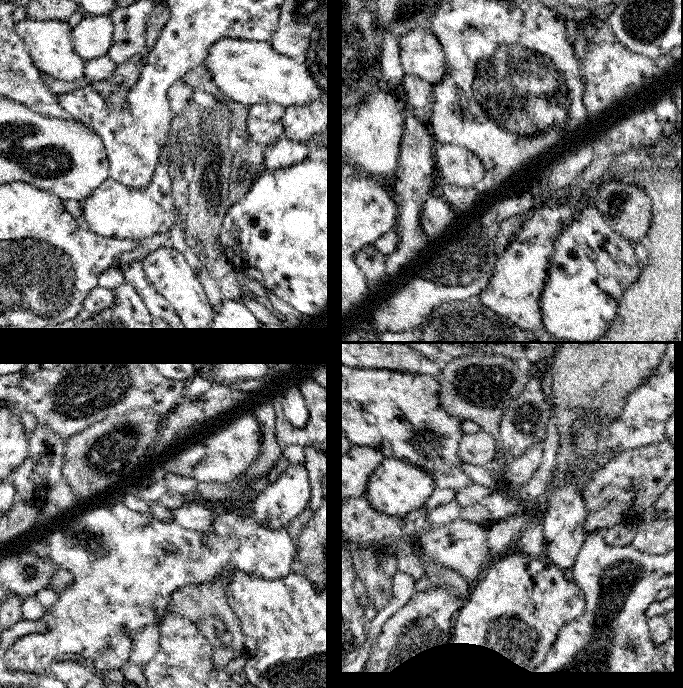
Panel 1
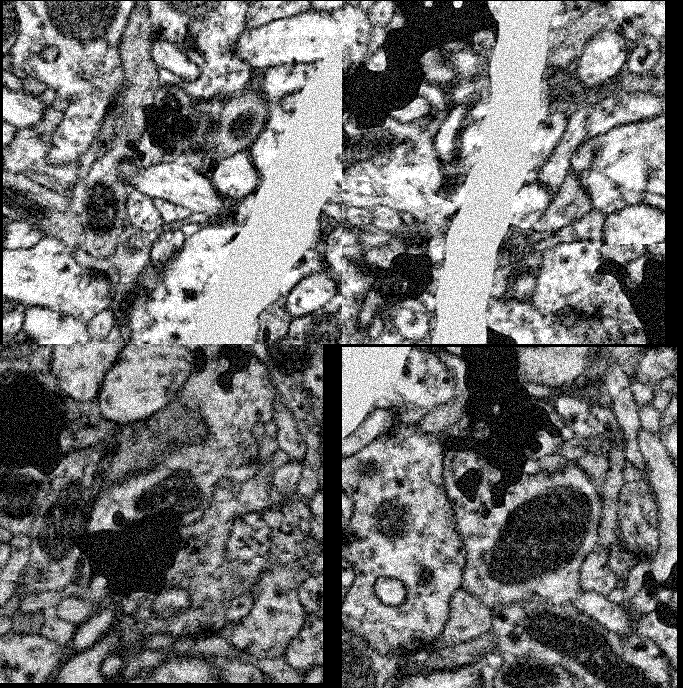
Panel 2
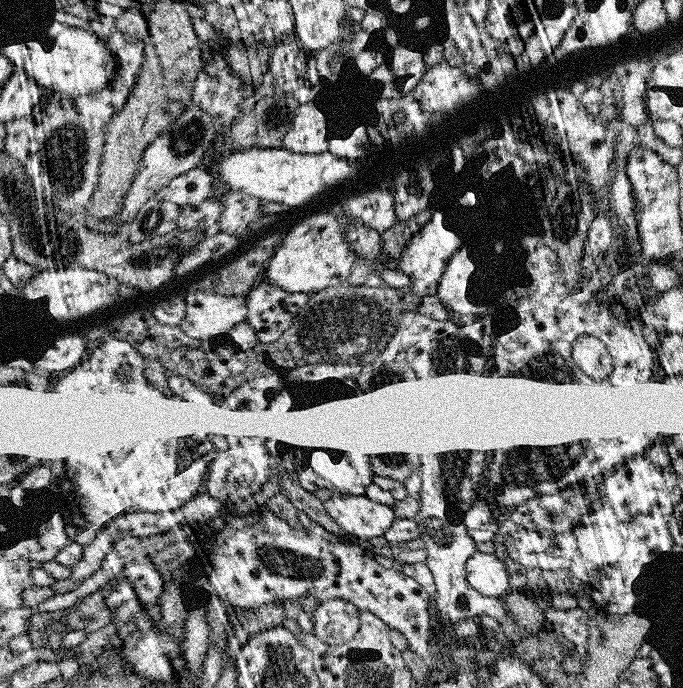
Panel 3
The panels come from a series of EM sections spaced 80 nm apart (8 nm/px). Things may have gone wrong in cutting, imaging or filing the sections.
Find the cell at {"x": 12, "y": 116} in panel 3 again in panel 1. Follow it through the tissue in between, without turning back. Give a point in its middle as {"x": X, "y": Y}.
{"x": 95, "y": 38}

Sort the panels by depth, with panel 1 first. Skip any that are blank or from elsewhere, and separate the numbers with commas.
1, 2, 3

